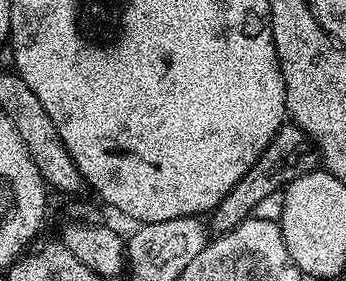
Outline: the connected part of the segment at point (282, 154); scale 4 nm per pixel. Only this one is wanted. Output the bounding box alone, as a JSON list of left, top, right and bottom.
[210,122,317,235]

